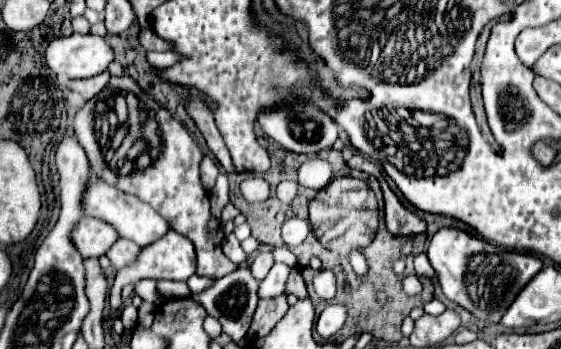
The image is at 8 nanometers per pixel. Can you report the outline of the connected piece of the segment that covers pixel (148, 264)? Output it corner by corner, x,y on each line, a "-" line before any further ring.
170,230
170,232
164,234
158,242
142,248
142,252
138,254
138,260
136,260
132,266
128,266
128,268
124,268
124,270
120,270
120,272
116,274
114,286
118,284
120,290
122,290
122,286
132,284
132,282
136,282
136,280
140,280
140,278
182,280
182,282
186,282
186,280
188,280
190,276
194,276
194,274
196,274
196,254
194,254
194,246
188,242
188,238
184,238
182,234

